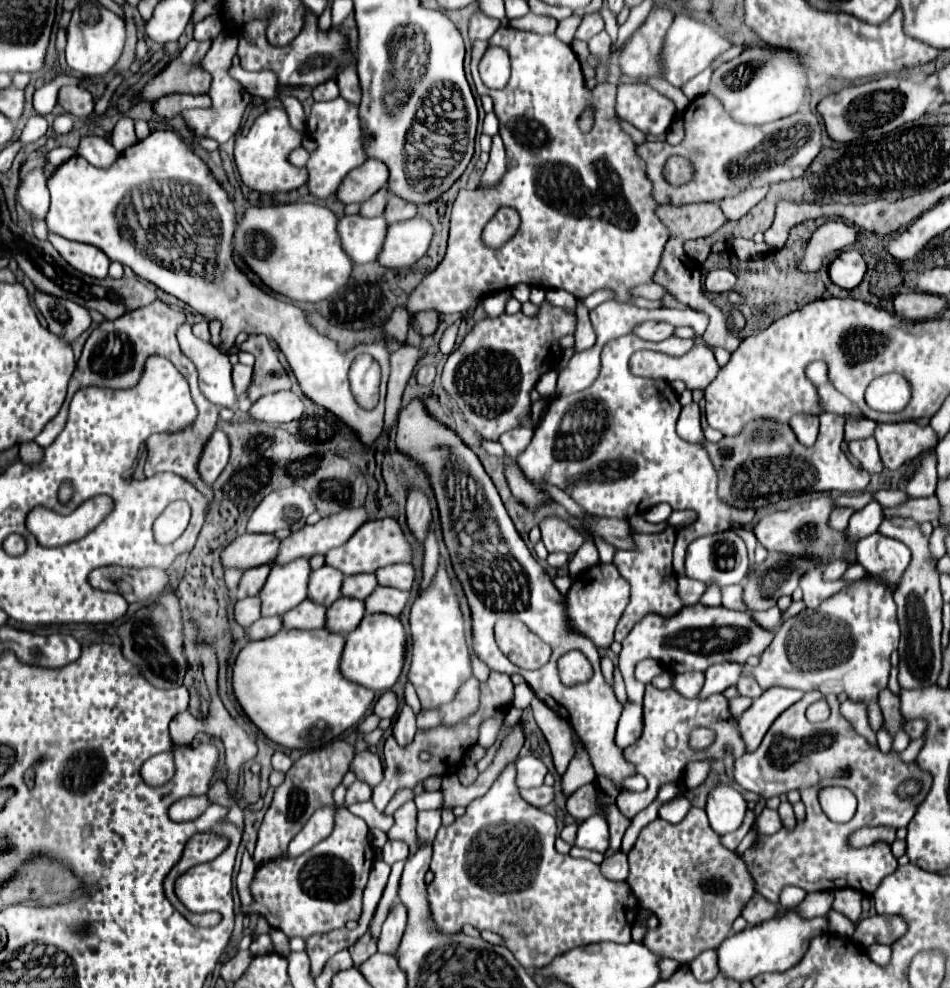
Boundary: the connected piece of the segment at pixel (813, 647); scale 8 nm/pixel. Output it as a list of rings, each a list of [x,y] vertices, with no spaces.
[[[853,582],[849,588],[825,600],[817,610],[805,610],[781,624],[777,630],[781,644],[771,644],[761,656],[759,666],[743,666],[741,676],[753,676],[767,690],[771,686],[797,688],[803,692],[821,690],[821,694],[845,692],[855,702],[869,706],[869,724],[877,732],[883,724],[877,706],[877,694],[889,680],[889,656],[899,644],[899,624],[895,602],[889,588],[869,582]]]

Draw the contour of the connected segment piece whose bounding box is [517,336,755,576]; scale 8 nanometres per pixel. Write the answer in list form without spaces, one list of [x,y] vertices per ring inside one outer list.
[[[675,336],[669,338],[667,342],[629,342],[629,344],[621,344],[621,348],[619,346],[611,348],[611,344],[607,344],[601,352],[601,372],[599,372],[597,380],[581,392],[551,398],[543,420],[535,428],[529,448],[525,448],[517,456],[517,464],[529,480],[547,482],[547,484],[561,488],[577,504],[581,504],[591,516],[627,520],[635,514],[645,514],[649,508],[653,508],[661,502],[667,502],[675,510],[695,510],[699,514],[697,522],[689,528],[681,528],[679,538],[675,542],[673,568],[679,576],[683,576],[683,572],[685,572],[685,568],[683,568],[685,550],[691,540],[695,540],[703,534],[725,532],[731,526],[745,526],[755,516],[753,508],[731,508],[729,504],[723,504],[723,500],[719,500],[717,468],[711,464],[705,444],[703,442],[691,444],[677,436],[675,422],[677,422],[679,410],[681,410],[677,396],[659,392],[653,386],[653,380],[635,378],[629,372],[629,358],[637,350],[657,350],[657,352],[665,352],[671,356],[681,356],[691,346],[693,346],[693,340],[681,340]]]

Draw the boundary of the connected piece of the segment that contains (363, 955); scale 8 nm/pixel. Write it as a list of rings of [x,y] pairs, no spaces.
[[[367,932],[359,942],[355,942],[355,944],[349,948],[349,952],[351,952],[351,958],[353,958],[353,966],[359,968],[371,954],[377,952],[377,946],[371,942],[371,936],[369,936],[369,932]]]

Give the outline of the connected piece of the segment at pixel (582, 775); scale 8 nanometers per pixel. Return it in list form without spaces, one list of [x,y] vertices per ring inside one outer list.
[[[571,726],[571,732],[573,732],[577,748],[575,748],[575,756],[573,756],[567,772],[563,774],[563,792],[565,794],[573,794],[583,784],[591,784],[595,780],[595,770],[593,770],[593,766],[589,762],[587,752],[583,750],[583,744],[581,744],[581,740],[579,740],[573,726]]]

